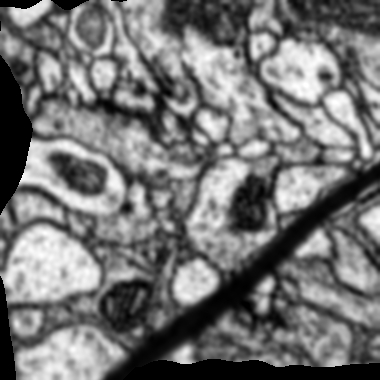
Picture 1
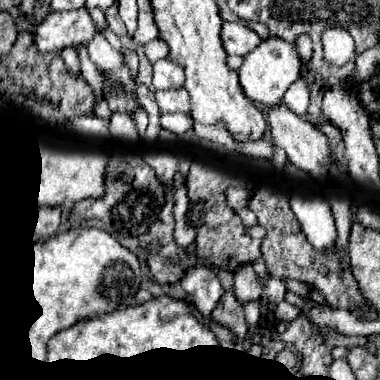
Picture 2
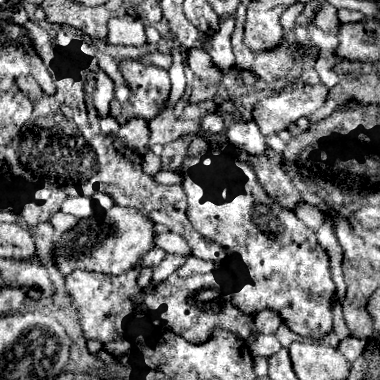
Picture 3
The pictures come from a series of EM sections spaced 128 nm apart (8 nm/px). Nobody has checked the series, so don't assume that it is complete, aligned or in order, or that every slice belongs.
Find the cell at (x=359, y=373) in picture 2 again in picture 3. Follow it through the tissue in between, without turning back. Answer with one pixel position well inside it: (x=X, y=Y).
(x=282, y=371)

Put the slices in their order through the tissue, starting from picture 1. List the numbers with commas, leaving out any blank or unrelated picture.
1, 2, 3

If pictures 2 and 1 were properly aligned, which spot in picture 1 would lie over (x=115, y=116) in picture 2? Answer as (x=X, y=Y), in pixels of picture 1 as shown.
(x=135, y=170)

